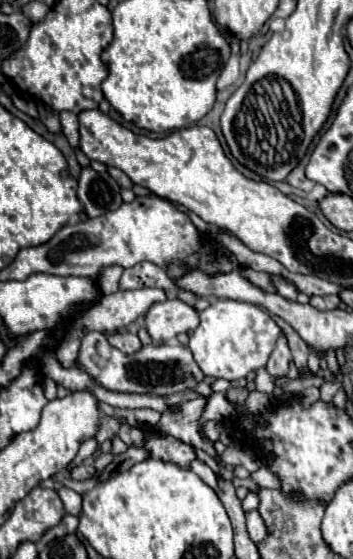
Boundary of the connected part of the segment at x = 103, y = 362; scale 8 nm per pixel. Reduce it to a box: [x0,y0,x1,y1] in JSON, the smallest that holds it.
[77,331,203,395]

